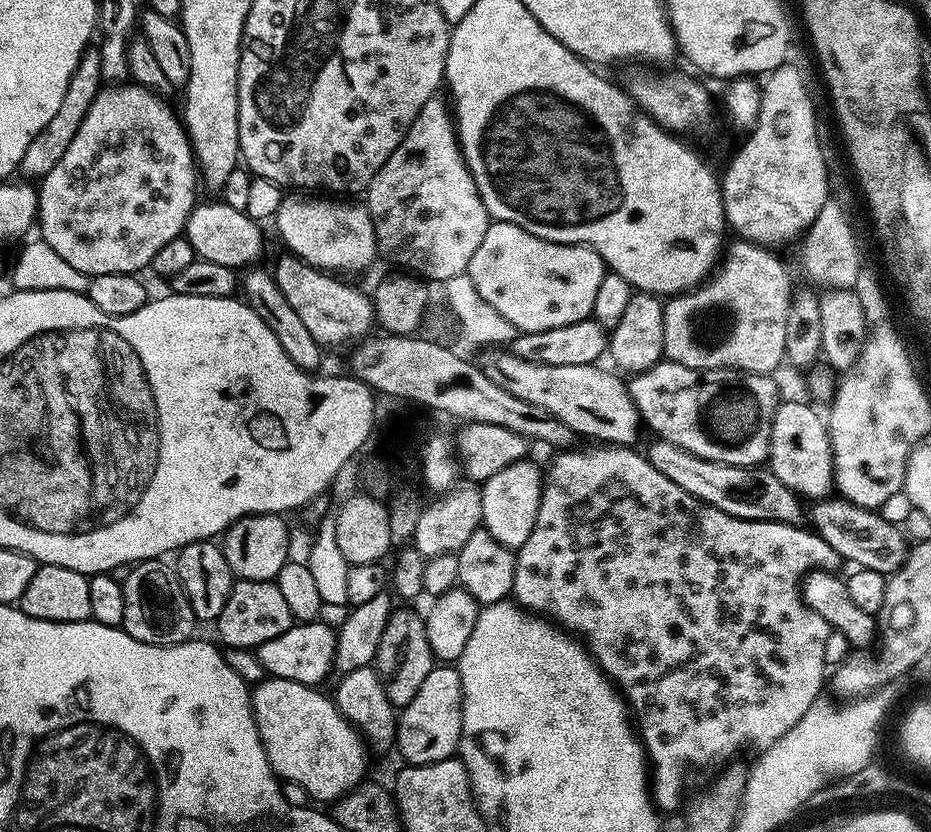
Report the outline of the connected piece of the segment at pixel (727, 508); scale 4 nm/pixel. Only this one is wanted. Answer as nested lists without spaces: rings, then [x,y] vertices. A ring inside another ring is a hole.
[[[653,439],[653,444],[646,449],[648,461],[658,470],[658,474],[666,474],[674,486],[682,486],[686,494],[698,498],[711,508],[722,510],[734,518],[758,520],[760,522],[782,522],[803,525],[806,520],[806,508],[803,508],[801,497],[794,490],[781,482],[771,468],[757,466],[730,466],[722,462],[710,462],[706,458],[698,458],[698,454],[690,454],[690,450],[682,450],[682,446],[674,446],[674,442]]]

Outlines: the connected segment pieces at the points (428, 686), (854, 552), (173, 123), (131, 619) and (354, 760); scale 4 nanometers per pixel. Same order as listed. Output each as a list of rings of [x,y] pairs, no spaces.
[[[434,666],[430,674],[422,682],[418,694],[414,694],[413,700],[405,708],[399,709],[396,722],[395,751],[400,751],[405,765],[409,764],[433,764],[443,760],[453,759],[457,755],[462,738],[462,686],[464,677],[461,669],[456,666]]]
[[[843,498],[817,500],[811,507],[811,530],[825,539],[844,562],[850,562],[856,568],[878,570],[887,578],[896,572],[907,558],[909,545],[901,525],[886,522],[886,518],[882,518],[879,511],[863,508]]]
[[[121,82],[101,87],[100,91],[96,93],[94,102],[90,102],[90,110],[86,110],[86,118],[82,118],[82,126],[78,126],[78,130],[74,134],[74,142],[70,142],[66,154],[62,154],[62,158],[58,158],[58,166],[54,166],[54,170],[50,170],[39,181],[39,239],[45,240],[50,246],[50,250],[55,250],[65,262],[70,262],[70,266],[74,266],[74,270],[82,270],[82,274],[86,274],[89,278],[102,274],[118,274],[119,272],[143,273],[143,268],[147,269],[151,265],[154,254],[158,254],[158,250],[162,250],[162,246],[166,246],[166,242],[174,242],[174,238],[181,236],[188,227],[192,209],[198,203],[198,197],[196,197],[198,163],[181,117],[177,113],[176,116],[172,113],[171,106],[164,99],[165,97],[161,93],[135,82]]]
[[[163,559],[139,561],[131,569],[128,580],[123,581],[126,614],[122,625],[138,642],[147,644],[183,644],[193,639],[192,627],[198,624],[190,602],[182,590],[176,569]]]
[[[268,676],[262,683],[251,689],[252,713],[256,719],[264,753],[277,777],[289,784],[302,786],[311,794],[313,801],[335,802],[343,799],[348,793],[357,791],[363,785],[360,783],[368,772],[370,752],[356,726],[337,708],[335,699],[329,693],[327,696],[320,691],[324,690],[310,684]]]

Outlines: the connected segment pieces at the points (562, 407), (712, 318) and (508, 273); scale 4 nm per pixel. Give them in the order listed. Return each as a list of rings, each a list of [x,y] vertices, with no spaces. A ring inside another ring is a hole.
[[[484,350],[478,365],[495,385],[523,402],[548,411],[554,418],[572,428],[577,437],[593,436],[593,441],[608,446],[628,446],[642,429],[640,411],[628,393],[627,383],[615,371],[607,372],[596,364],[566,366],[539,364],[518,358],[510,350]]]
[[[743,238],[735,241],[737,244],[729,243],[723,249],[722,259],[719,261],[718,267],[713,271],[707,280],[696,285],[695,288],[679,293],[665,303],[664,317],[662,318],[662,338],[664,339],[664,356],[672,360],[676,364],[682,366],[690,366],[698,370],[718,370],[719,368],[733,368],[734,370],[742,370],[743,372],[763,372],[765,374],[775,373],[775,368],[779,364],[785,363],[784,347],[786,346],[786,314],[792,305],[792,293],[794,291],[794,283],[792,284],[792,276],[788,273],[788,268],[775,256],[771,247],[754,244],[751,240]]]
[[[497,220],[489,223],[486,238],[482,238],[474,258],[470,258],[466,275],[470,282],[474,282],[474,290],[478,290],[478,294],[482,294],[482,298],[486,298],[486,302],[506,318],[506,322],[513,324],[517,333],[522,333],[554,330],[558,326],[570,326],[589,319],[605,271],[604,260],[585,244],[550,242],[522,230],[522,226]]]

